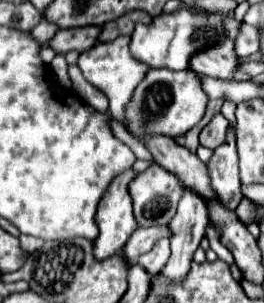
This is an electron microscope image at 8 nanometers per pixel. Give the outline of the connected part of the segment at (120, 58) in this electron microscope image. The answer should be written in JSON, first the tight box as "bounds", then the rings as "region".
{"bounds":[78,37,148,121],"region":[[[118,37],[112,43],[96,43],[92,49],[80,53],[80,57],[78,57],[78,67],[84,75],[84,79],[108,97],[110,115],[118,121],[124,119],[124,105],[128,103],[134,87],[142,81],[142,77],[148,71],[146,65],[132,59],[132,55],[128,51],[128,41],[130,41],[130,37]]]}

